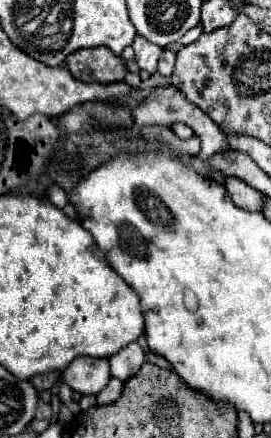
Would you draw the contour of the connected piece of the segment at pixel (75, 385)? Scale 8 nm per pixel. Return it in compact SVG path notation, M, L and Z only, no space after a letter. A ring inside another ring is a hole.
M79 356L65 368L59 384L67 384L71 390L81 394L99 394L109 382L109 362L93 360L93 356Z

